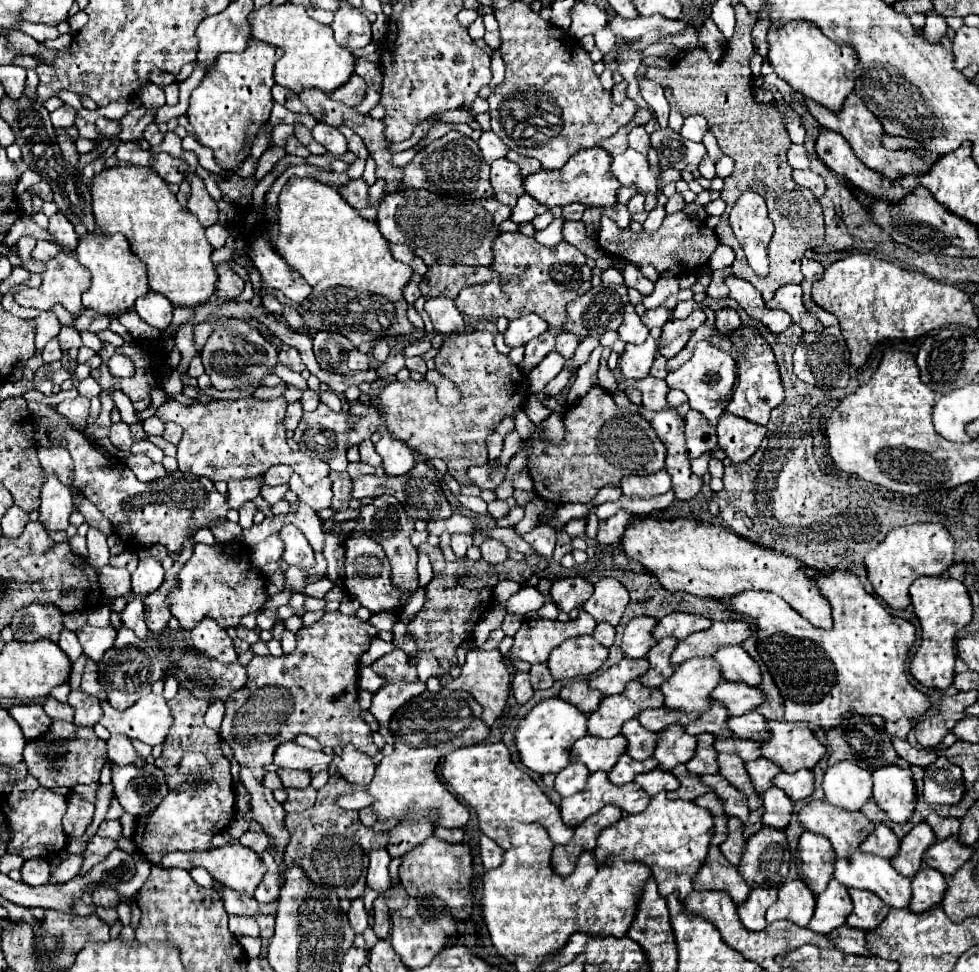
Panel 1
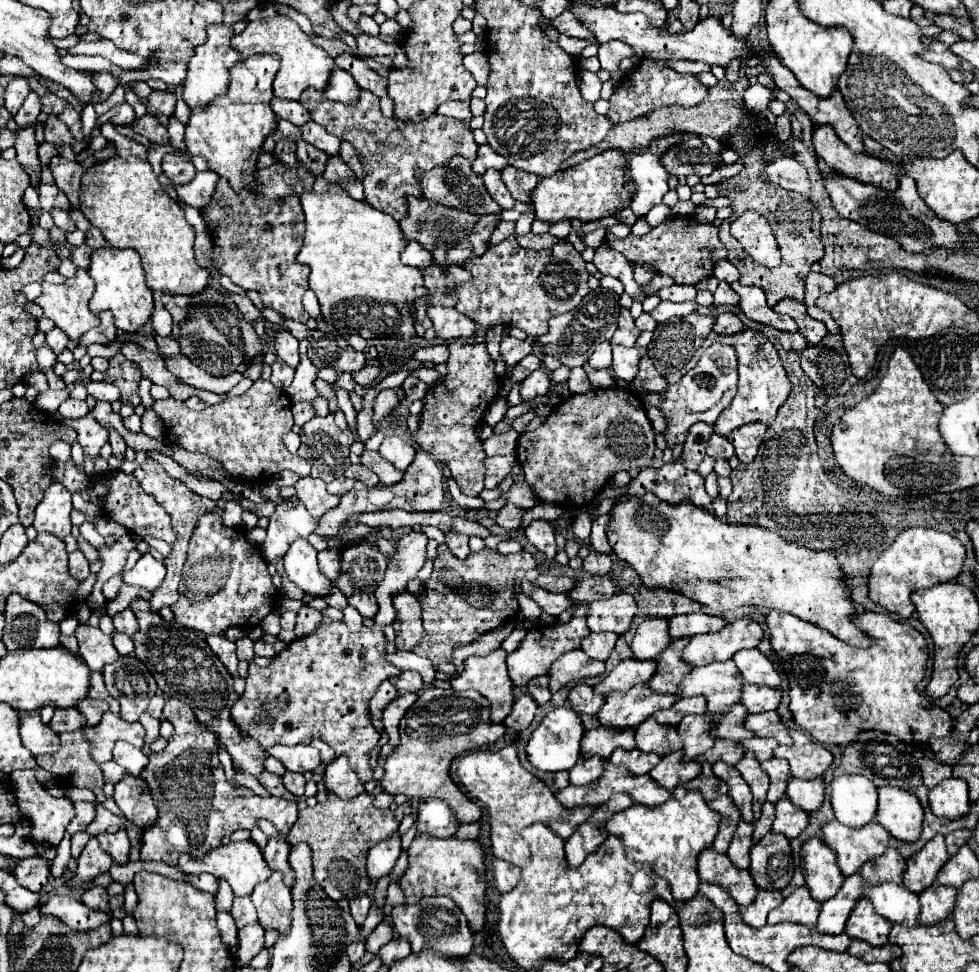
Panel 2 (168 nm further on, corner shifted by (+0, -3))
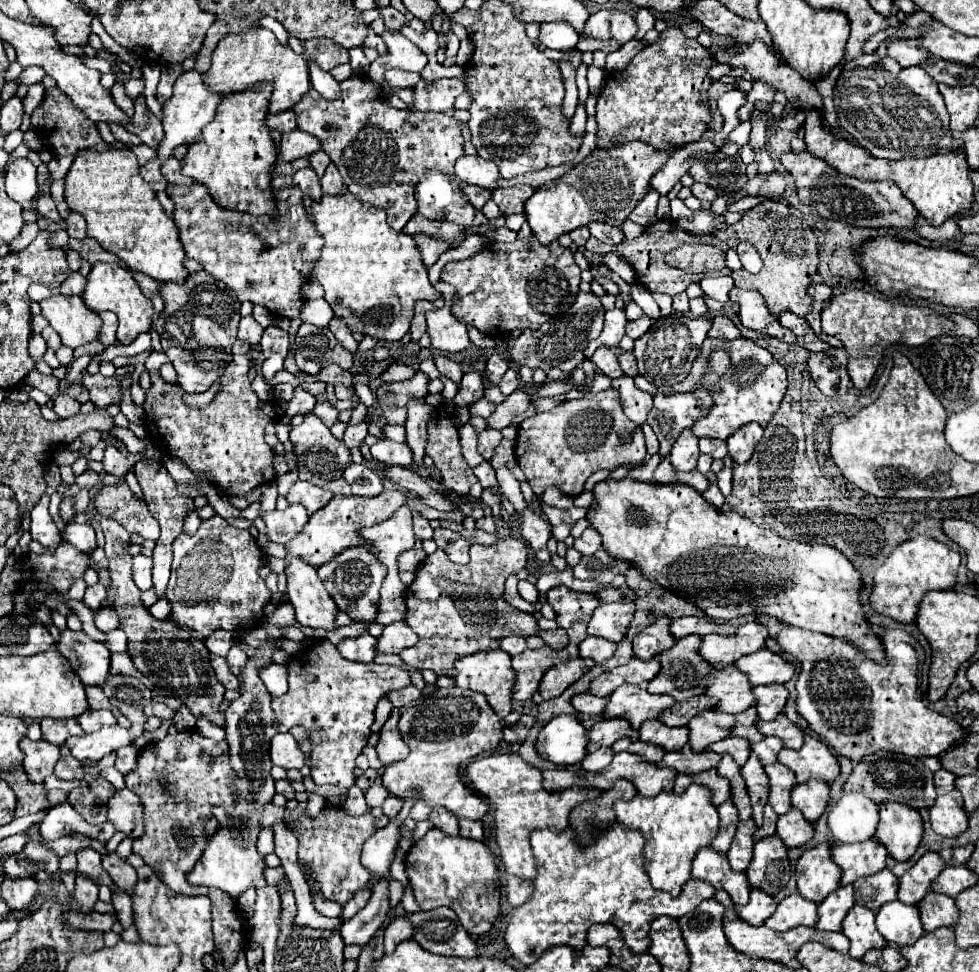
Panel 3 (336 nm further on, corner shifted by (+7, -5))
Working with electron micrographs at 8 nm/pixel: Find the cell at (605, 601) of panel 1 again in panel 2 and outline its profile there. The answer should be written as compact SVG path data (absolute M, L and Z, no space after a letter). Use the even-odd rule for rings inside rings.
M616 592L606 600L594 600L588 604L588 628L592 632L614 632L624 634L636 616L636 602L630 594Z

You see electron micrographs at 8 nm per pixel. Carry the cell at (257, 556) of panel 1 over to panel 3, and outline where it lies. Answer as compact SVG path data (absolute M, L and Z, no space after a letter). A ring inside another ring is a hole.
M289 504L285 510L267 512L263 518L265 518L269 540L281 542L281 544L287 544L289 540L293 540L309 522L307 510L301 504Z

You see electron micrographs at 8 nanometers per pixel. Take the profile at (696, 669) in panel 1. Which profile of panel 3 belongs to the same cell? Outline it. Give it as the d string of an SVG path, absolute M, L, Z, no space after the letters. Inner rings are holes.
M735 666L713 672L713 680L707 686L707 694L719 700L717 710L727 714L739 714L755 704L753 686L747 674L739 672Z

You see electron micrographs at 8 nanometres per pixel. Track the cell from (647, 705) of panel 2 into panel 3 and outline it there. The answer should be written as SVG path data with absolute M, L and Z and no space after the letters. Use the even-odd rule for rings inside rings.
M621 686L609 696L605 716L609 718L629 718L631 726L639 730L643 720L659 718L659 714L671 708L675 700L667 694L649 694L639 686Z

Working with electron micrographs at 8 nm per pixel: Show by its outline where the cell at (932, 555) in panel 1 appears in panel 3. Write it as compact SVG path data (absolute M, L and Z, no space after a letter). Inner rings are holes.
M917 536L909 542L903 542L893 550L893 554L883 562L883 566L875 574L875 588L871 594L871 606L897 622L915 622L921 598L929 590L949 590L955 586L957 580L957 568L959 568L961 556L959 552L947 548L945 544L927 538Z

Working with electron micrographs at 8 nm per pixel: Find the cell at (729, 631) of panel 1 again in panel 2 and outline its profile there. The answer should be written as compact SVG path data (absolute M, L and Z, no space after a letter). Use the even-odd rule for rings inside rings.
M734 620L720 632L698 634L682 650L682 660L690 666L704 666L714 660L730 660L738 650L756 648L762 640L762 628L754 620Z

